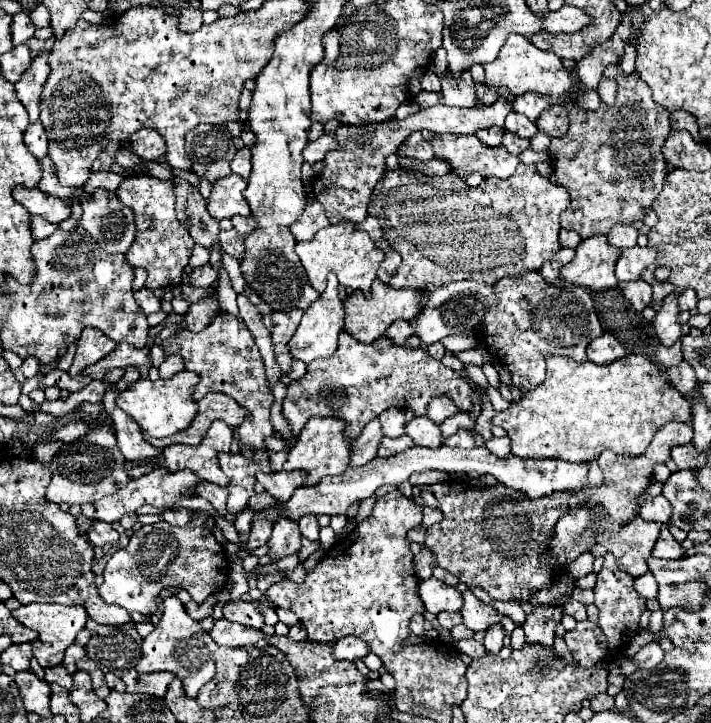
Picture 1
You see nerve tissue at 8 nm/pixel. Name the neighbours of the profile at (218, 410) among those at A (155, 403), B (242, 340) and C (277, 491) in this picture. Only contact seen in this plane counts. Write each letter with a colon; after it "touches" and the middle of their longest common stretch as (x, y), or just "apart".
A: touches (178, 431)
B: touches (235, 401)
C: apart

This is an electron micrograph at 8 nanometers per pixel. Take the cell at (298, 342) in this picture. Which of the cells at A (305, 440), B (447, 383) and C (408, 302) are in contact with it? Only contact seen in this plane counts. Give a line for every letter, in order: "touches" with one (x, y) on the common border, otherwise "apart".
A: apart
B: touches (332, 353)
C: touches (344, 316)

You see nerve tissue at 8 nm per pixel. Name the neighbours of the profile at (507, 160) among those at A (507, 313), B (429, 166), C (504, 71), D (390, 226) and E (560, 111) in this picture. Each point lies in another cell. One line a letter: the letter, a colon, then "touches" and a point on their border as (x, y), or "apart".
A: apart
B: touches (446, 161)
C: apart
D: touches (503, 178)
E: apart

